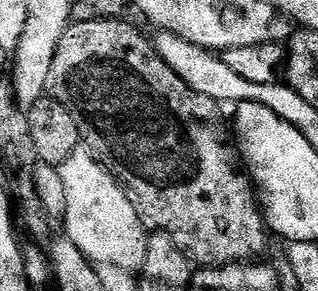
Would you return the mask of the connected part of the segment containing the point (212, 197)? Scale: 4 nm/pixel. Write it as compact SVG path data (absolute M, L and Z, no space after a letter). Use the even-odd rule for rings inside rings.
M118 18L116 20L79 20L70 23L59 42L59 50L55 50L55 62L51 62L51 74L47 74L46 93L59 101L75 118L84 147L100 160L101 165L110 174L116 176L117 183L124 188L131 206L135 206L146 229L156 230L158 233L171 237L190 265L201 268L225 268L228 264L244 264L264 257L261 255L265 252L267 225L259 207L259 197L253 187L252 179L239 167L239 160L235 155L234 145L227 135L226 125L225 128L221 125L222 105L193 90L160 57L154 48L154 41L149 36L145 37L135 25L128 24L127 21L128 19Z

